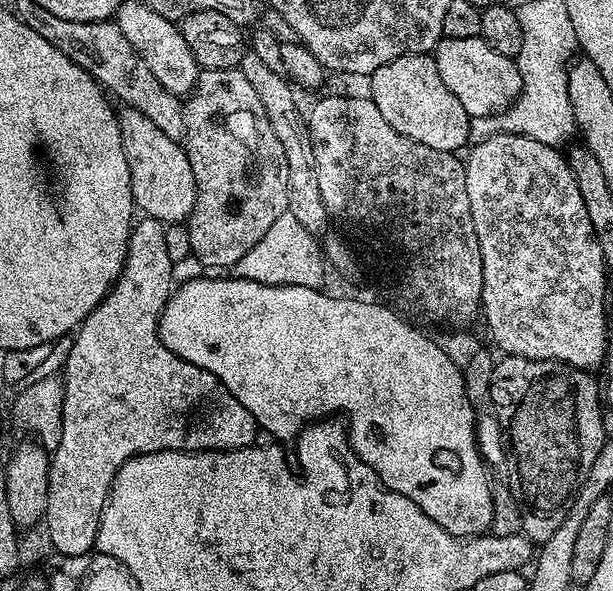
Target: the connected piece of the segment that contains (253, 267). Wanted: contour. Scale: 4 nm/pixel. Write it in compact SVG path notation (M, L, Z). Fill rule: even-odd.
M287 211L271 225L271 230L263 234L263 238L248 254L243 254L239 262L231 269L238 280L263 282L271 286L307 286L324 289L325 268L327 261L318 237L303 230L299 218Z

